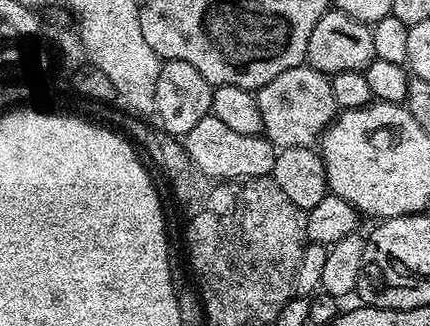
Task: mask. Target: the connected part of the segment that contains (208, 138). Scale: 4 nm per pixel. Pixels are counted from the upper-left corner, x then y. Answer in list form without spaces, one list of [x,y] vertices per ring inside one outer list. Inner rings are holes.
[[[213,113],[204,116],[184,136],[184,144],[196,165],[214,179],[219,180],[253,180],[269,176],[274,169],[276,148],[262,135],[236,133],[220,121]]]

